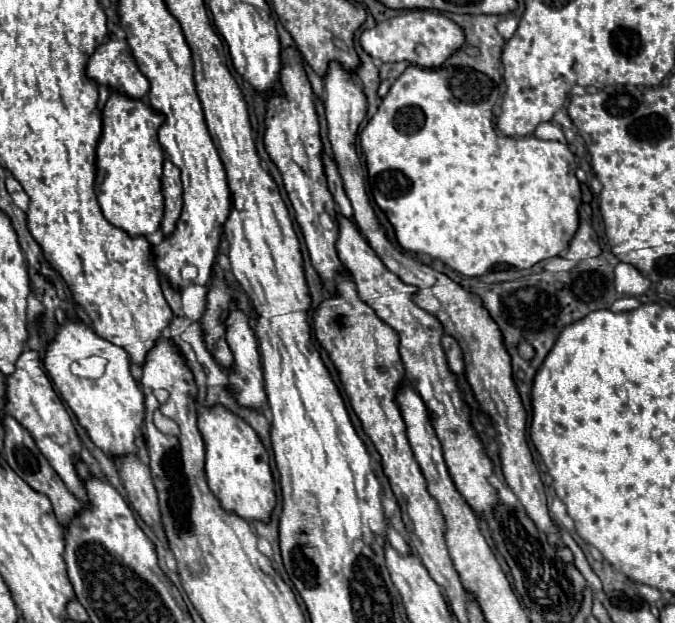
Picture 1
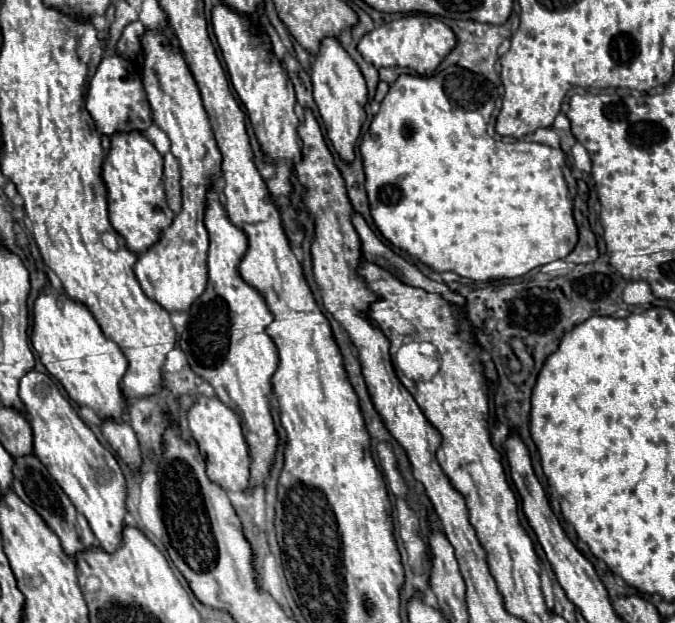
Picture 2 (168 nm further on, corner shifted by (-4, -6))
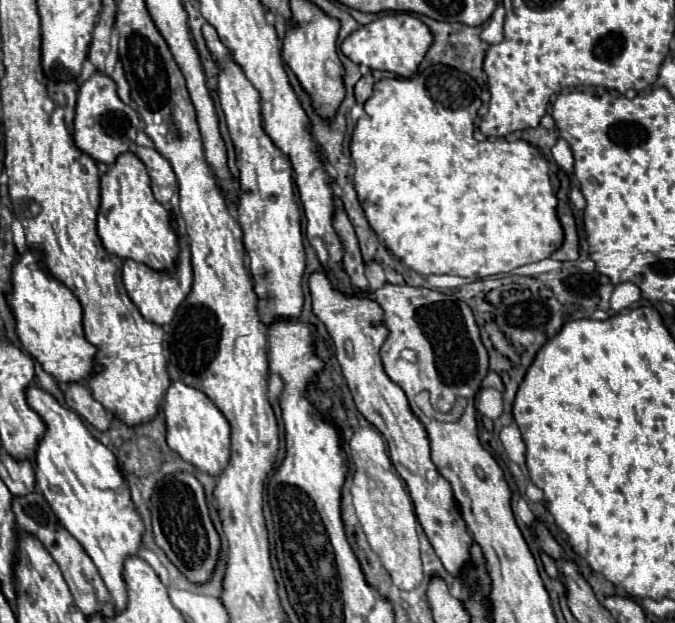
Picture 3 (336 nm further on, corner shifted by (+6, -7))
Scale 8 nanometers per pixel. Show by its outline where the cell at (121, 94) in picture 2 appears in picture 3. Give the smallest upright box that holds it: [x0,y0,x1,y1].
[74,70,140,164]

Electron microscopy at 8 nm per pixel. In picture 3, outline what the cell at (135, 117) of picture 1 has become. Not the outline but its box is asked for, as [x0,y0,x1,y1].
[98,152,178,270]

